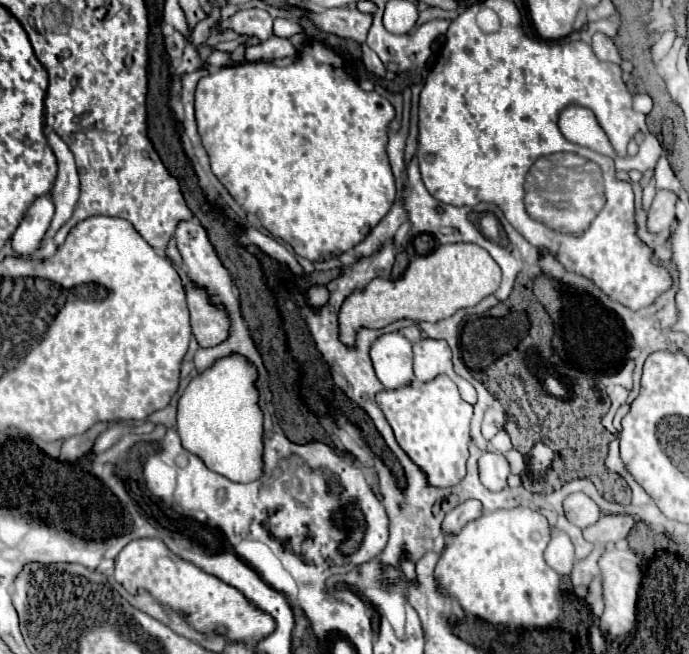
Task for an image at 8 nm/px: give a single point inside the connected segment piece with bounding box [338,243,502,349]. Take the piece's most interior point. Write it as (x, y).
(457, 276)

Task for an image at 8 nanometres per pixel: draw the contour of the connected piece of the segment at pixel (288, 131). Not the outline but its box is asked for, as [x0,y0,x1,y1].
[195,39,396,261]

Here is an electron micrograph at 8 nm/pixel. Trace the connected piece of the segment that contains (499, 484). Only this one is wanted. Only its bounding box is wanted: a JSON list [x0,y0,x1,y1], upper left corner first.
[478,451,510,491]

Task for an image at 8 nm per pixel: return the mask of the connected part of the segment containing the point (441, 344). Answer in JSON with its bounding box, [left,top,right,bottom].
[414,339,456,381]

